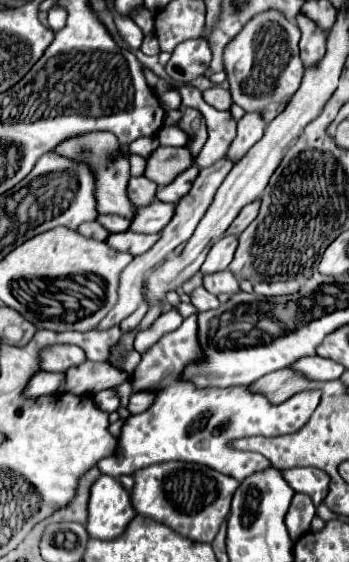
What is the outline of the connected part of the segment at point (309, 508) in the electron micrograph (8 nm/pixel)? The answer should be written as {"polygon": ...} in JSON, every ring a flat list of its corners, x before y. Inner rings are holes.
{"polygon":[[295,493,291,500,291,506,287,510,287,516,285,516,285,524,287,524,293,540,301,538,303,534,310,531,311,521,315,514,316,507,311,498,303,493]]}

